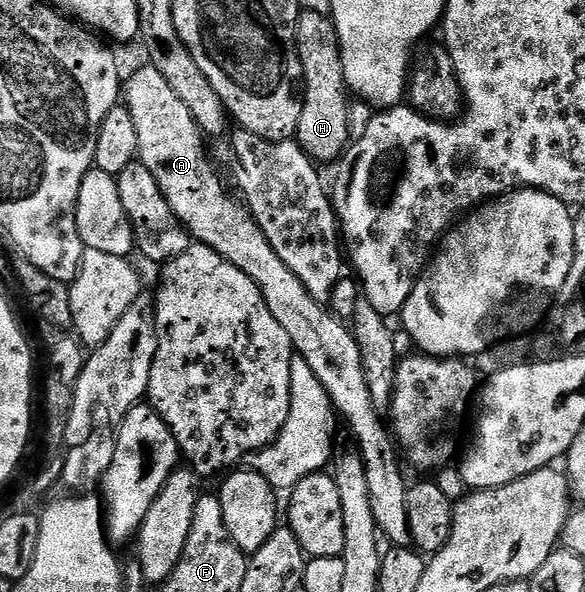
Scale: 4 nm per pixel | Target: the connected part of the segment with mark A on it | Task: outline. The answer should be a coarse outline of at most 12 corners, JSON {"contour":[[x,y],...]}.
{"contour":[[155,67],[125,80],[138,159],[191,240],[256,281],[364,461],[379,532],[408,482],[353,330],[276,257]]}

